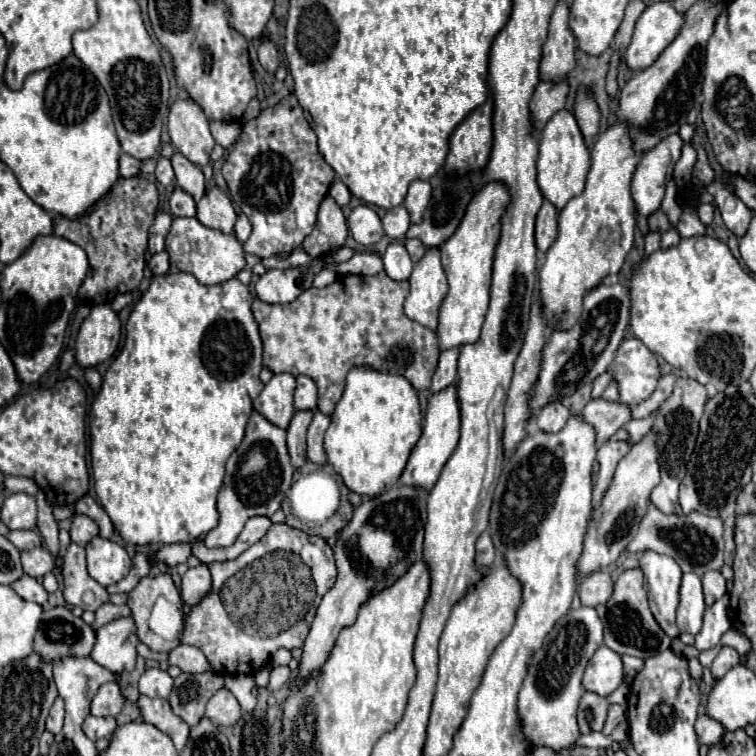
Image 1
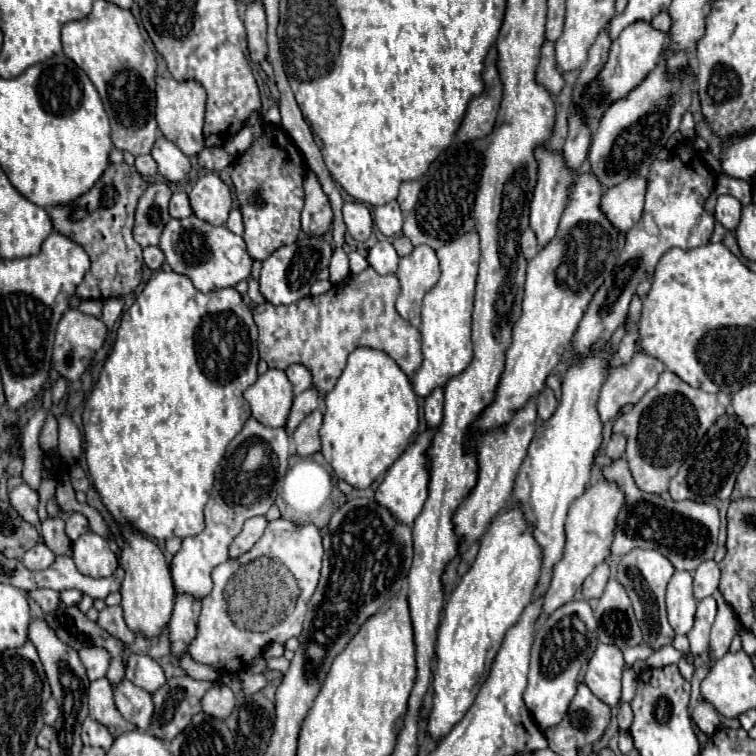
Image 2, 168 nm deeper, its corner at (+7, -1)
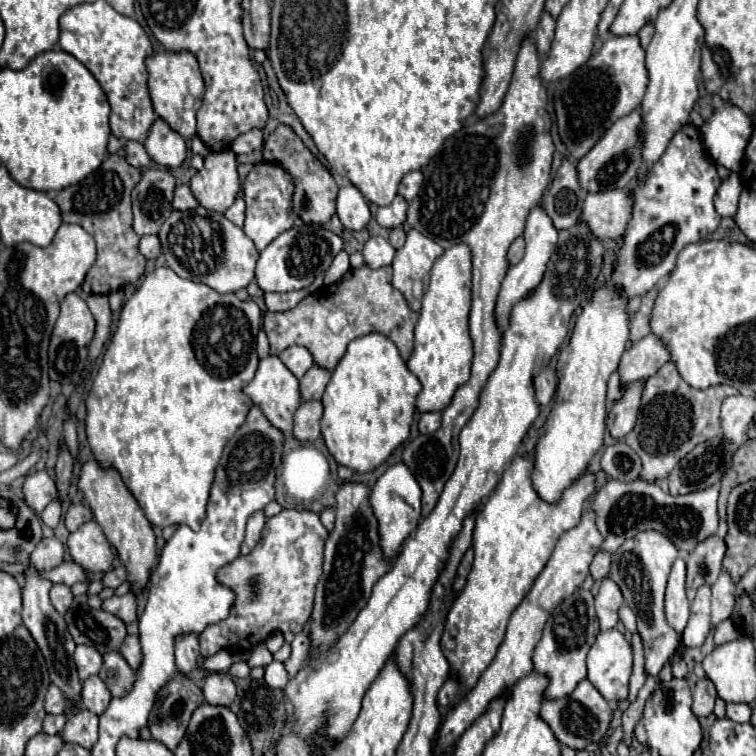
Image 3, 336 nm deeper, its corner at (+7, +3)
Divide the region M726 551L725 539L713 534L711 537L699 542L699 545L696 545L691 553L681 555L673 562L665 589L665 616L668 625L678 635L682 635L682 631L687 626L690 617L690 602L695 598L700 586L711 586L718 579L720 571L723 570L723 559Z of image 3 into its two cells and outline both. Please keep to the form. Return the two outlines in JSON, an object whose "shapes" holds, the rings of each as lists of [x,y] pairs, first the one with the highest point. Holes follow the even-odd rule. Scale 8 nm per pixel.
{"shapes":[[[[717,534],[699,542],[691,553],[684,554],[686,564],[685,590],[687,600],[693,601],[700,586],[711,586],[723,570],[723,559],[726,555],[725,539]]],[[[681,555],[672,564],[665,589],[666,620],[678,635],[682,635],[690,617],[691,603],[687,600],[685,582],[686,564],[684,556]]]]}

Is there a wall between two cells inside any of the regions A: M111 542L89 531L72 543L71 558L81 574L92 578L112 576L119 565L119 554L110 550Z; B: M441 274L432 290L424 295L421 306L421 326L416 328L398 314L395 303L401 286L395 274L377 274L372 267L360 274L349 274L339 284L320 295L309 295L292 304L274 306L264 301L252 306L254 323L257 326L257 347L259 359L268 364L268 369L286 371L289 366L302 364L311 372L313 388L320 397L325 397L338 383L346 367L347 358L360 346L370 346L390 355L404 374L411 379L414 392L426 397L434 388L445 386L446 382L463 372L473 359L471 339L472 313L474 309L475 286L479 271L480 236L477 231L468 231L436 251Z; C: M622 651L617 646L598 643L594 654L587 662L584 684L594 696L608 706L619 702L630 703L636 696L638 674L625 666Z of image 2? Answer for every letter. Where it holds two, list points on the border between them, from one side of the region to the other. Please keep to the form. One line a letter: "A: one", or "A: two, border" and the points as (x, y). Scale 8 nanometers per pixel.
A: one
B: two, border (419, 328), (422, 361), (411, 378)
C: two, border (626, 666), (622, 670), (620, 677), (619, 697), (621, 700)

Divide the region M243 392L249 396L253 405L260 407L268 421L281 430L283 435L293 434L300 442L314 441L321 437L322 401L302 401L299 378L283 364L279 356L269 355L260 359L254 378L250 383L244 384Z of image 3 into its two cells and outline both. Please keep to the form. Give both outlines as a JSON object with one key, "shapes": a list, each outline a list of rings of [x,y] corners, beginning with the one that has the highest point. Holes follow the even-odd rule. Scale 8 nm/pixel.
{"shapes":[[[[269,355],[260,359],[254,378],[250,383],[244,384],[243,392],[249,396],[253,405],[260,407],[268,421],[281,430],[283,435],[289,436],[293,433],[294,413],[302,403],[299,378],[283,364],[279,356]]],[[[321,400],[300,403],[294,413],[293,436],[300,442],[309,442],[321,437],[323,405]]]]}

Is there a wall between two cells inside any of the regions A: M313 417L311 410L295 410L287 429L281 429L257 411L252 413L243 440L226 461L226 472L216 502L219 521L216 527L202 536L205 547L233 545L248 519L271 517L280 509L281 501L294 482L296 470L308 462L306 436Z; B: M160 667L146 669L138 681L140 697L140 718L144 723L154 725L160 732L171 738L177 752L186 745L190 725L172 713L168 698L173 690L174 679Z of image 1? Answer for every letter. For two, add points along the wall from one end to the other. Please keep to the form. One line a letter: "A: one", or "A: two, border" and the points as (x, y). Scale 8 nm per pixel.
A: two, border (286, 429), (285, 441), (287, 452), (290, 462), (296, 469)
B: two, border (140, 694), (154, 697), (167, 699)

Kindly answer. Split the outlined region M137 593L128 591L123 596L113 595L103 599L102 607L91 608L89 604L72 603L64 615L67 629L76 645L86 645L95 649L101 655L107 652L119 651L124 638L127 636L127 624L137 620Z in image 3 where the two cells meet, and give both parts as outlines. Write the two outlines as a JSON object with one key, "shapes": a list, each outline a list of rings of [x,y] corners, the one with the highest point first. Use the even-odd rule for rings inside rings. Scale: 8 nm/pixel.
{"shapes":[[[[128,591],[123,596],[113,595],[111,598],[103,599],[102,610],[121,618],[126,624],[137,620],[137,593]]],[[[72,603],[64,619],[76,645],[90,646],[101,655],[119,651],[127,636],[127,624],[102,607],[95,609],[87,603]]]]}

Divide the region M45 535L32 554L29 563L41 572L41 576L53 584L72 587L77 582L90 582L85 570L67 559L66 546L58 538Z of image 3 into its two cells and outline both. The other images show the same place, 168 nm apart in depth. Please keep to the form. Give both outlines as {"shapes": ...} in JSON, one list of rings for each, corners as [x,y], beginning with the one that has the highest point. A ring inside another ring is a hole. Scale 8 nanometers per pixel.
{"shapes":[[[[45,535],[32,554],[30,554],[29,563],[33,564],[41,573],[60,566],[62,561],[67,560],[66,546],[58,538]]],[[[69,559],[62,561],[60,566],[49,572],[42,572],[41,576],[52,581],[53,584],[61,583],[70,587],[77,582],[90,582],[85,570]]]]}

